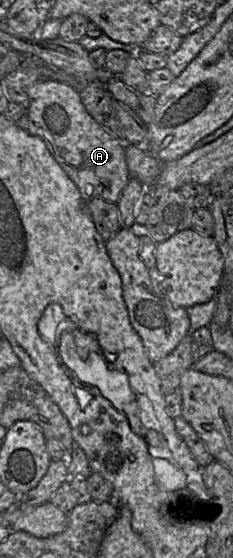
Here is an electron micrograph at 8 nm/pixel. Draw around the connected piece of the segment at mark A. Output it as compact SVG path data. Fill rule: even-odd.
M57 80L39 81L29 86L27 92L28 133L44 141L86 202L99 197L117 203L130 179L124 143L88 113L80 93L68 84Z

